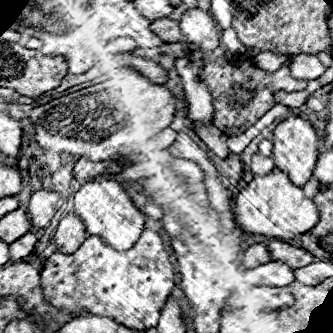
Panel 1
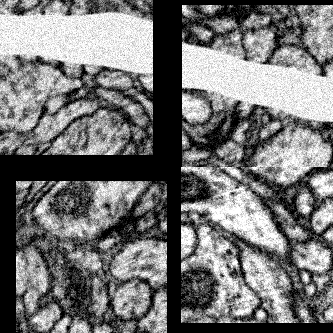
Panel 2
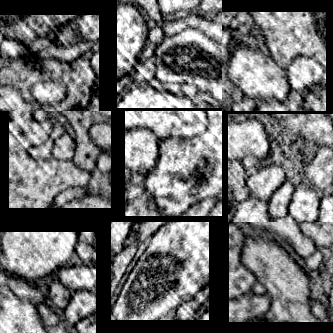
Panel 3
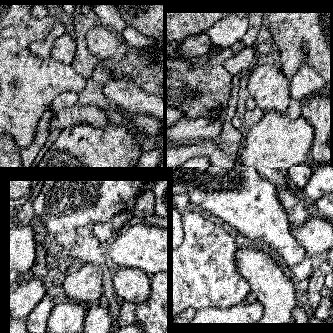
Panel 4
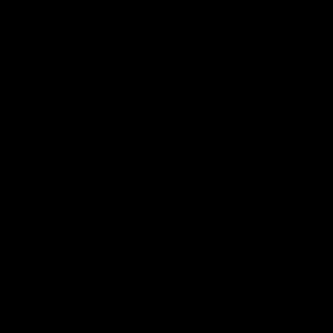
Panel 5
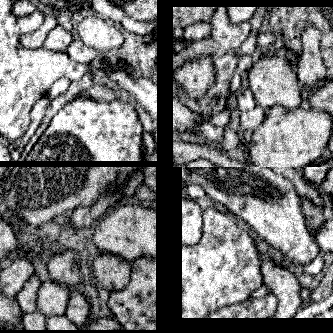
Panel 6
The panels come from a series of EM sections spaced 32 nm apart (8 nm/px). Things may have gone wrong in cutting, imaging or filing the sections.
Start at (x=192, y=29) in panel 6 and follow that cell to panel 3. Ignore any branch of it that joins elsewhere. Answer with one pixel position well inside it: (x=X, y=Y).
(x=69, y=35)

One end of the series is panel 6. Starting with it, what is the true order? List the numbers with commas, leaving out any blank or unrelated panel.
6, 1, 4, 3, 2

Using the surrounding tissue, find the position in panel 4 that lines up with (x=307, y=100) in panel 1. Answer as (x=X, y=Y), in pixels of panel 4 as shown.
(x=253, y=51)

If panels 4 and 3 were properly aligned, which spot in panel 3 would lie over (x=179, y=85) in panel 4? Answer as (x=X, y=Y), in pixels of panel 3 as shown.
(x=47, y=83)

